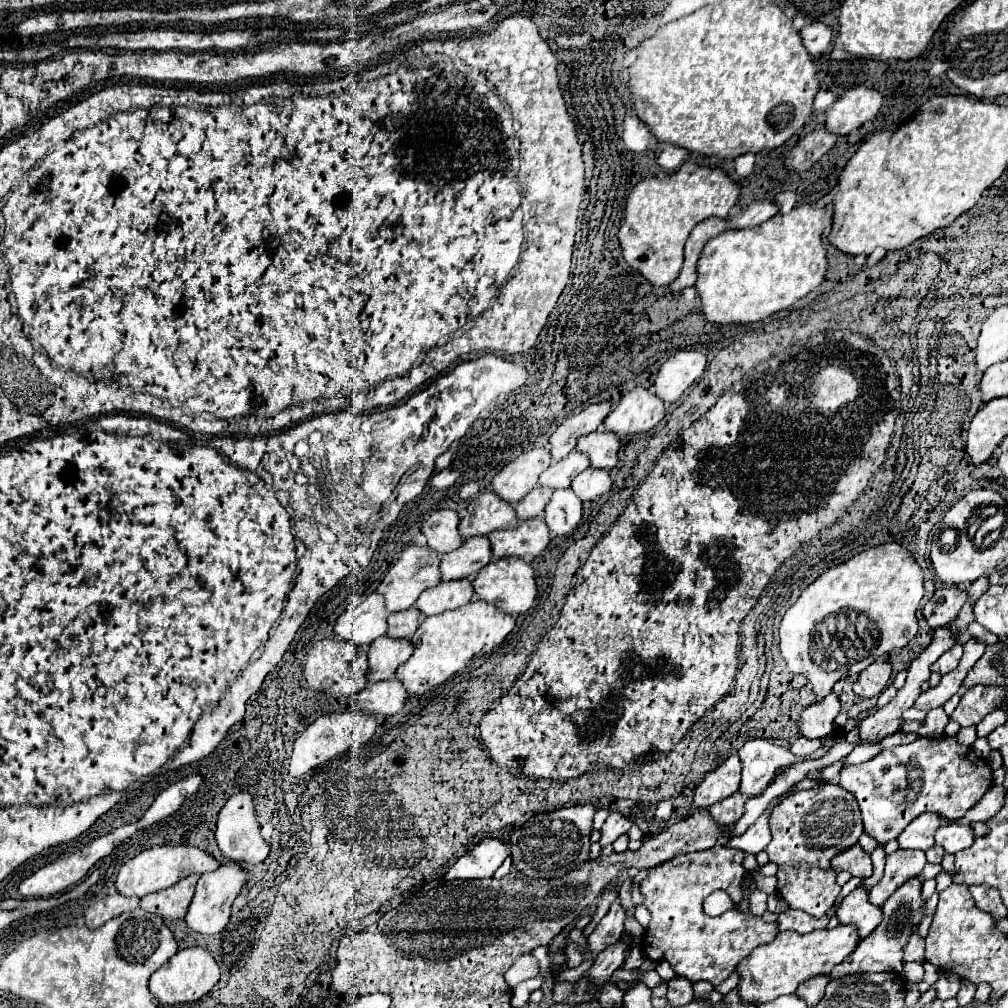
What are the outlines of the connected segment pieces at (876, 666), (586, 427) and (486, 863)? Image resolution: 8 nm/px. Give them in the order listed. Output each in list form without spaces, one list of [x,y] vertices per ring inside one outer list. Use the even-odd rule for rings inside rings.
[[[875,660],[871,666],[867,666],[857,682],[853,684],[853,692],[861,698],[873,698],[879,696],[891,678],[891,664],[885,660]]]
[[[599,402],[599,404],[587,406],[583,412],[575,414],[575,416],[567,418],[549,438],[553,462],[565,458],[575,448],[577,438],[581,438],[583,434],[595,432],[607,418],[609,410],[611,410],[611,402]]]
[[[485,838],[449,868],[447,878],[491,878],[507,856],[509,850],[501,840]]]

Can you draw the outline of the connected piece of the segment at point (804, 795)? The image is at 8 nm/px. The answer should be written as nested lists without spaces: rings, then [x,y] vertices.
[[[823,784],[821,788],[801,790],[785,798],[773,810],[769,824],[773,838],[765,852],[769,854],[769,860],[779,866],[777,892],[783,892],[783,898],[791,908],[799,908],[813,918],[825,916],[841,892],[829,858],[853,846],[863,834],[863,820],[855,796],[839,784]]]

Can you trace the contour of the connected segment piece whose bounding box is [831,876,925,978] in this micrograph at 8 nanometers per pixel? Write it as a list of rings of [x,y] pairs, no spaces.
[[[921,876],[909,878],[899,890],[895,890],[883,904],[883,920],[881,924],[867,936],[865,940],[859,942],[859,946],[853,950],[853,954],[847,956],[847,962],[841,962],[835,966],[831,972],[831,978],[841,978],[845,974],[855,974],[855,972],[901,972],[903,970],[903,948],[913,936],[913,928],[921,924],[925,918],[925,900],[921,898]]]

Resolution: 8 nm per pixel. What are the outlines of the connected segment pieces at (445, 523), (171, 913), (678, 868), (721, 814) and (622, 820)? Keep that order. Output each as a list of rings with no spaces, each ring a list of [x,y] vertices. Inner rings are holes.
[[[437,510],[423,522],[421,532],[427,536],[429,548],[433,548],[439,554],[445,554],[459,548],[463,542],[457,526],[459,514],[455,510]]]
[[[191,874],[183,880],[179,880],[175,886],[169,886],[167,890],[159,890],[159,892],[143,896],[141,908],[157,914],[161,918],[173,918],[173,920],[185,918],[197,880],[199,880],[199,876]]]
[[[715,846],[711,850],[673,858],[649,870],[647,878],[643,878],[639,884],[645,908],[653,916],[641,940],[643,954],[649,960],[667,960],[677,976],[683,976],[691,982],[707,980],[717,986],[729,978],[731,972],[735,972],[737,964],[747,958],[753,948],[767,944],[777,936],[777,924],[763,922],[761,918],[745,914],[737,908],[743,900],[741,884],[747,876],[747,870],[743,868],[743,856],[743,850]],[[713,890],[725,890],[735,902],[731,910],[715,918],[703,912],[703,900]]]
[[[735,792],[733,796],[713,804],[709,810],[713,814],[713,818],[719,822],[719,824],[731,824],[731,822],[737,822],[743,812],[745,812],[745,802],[749,800],[749,796],[741,794],[741,792]]]
[[[611,812],[605,820],[605,824],[601,826],[601,840],[599,844],[601,846],[607,846],[607,844],[613,844],[615,838],[619,838],[621,834],[625,834],[627,830],[631,828],[631,820],[627,820],[623,814],[619,812]]]

